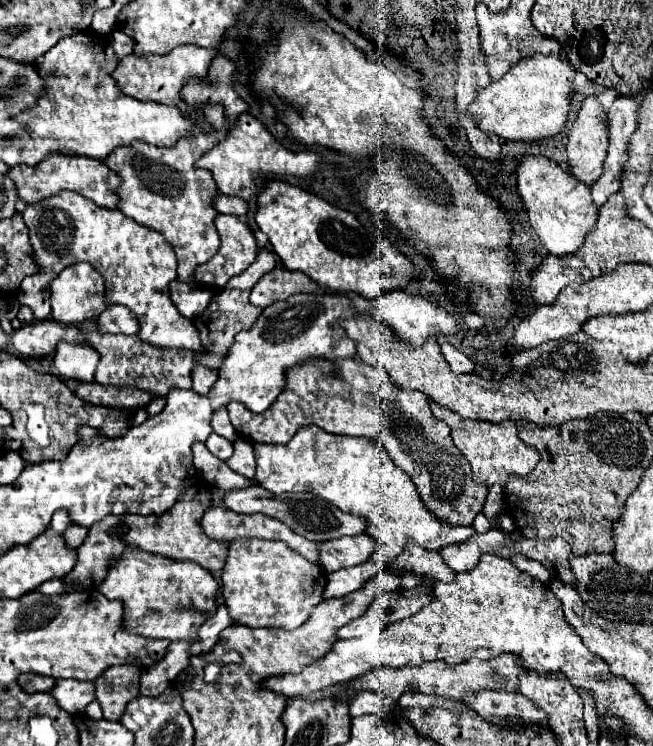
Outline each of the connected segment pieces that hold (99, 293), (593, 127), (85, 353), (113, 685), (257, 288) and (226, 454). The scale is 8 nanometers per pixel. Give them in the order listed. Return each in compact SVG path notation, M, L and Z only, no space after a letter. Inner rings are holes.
M78 262L75 266L68 266L51 282L53 318L63 324L75 324L75 322L87 320L87 318L95 318L97 314L101 314L107 308L103 294L105 294L104 278L91 264ZM87 314L93 314L93 316L87 316Z
M589 96L583 100L581 108L579 108L579 114L569 130L569 136L567 136L567 156L569 156L569 172L579 180L583 182L585 186L591 186L603 172L603 160L605 160L605 154L607 154L607 146L609 146L609 138L607 138L607 132L605 132L605 126L601 124L601 114L603 114L603 106L599 104L599 100L595 96Z
M63 340L55 350L53 364L65 378L77 382L93 382L99 354L89 344L69 344Z
M115 666L95 680L105 720L119 720L127 702L139 696L139 674L141 670L135 666Z
M275 268L265 274L251 290L251 304L259 308L267 308L277 300L285 300L299 292L325 292L325 288L317 286L309 276L301 272L291 272L283 268Z
M215 432L207 438L205 446L207 446L207 448L209 448L209 452L211 452L211 454L215 454L219 460L227 460L227 458L231 458L231 456L233 456L233 444L231 444L229 440L225 440L223 436L215 434Z

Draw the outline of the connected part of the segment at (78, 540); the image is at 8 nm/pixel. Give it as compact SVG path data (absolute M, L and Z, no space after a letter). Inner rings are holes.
M75 524L75 526L69 526L67 532L65 532L67 546L73 548L73 550L77 550L77 548L83 544L85 536L87 536L87 528L81 528L81 526L77 526L77 524Z

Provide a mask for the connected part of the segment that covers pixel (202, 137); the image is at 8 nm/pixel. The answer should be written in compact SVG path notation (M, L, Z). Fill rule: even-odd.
M207 106L205 122L211 122L215 126L213 132L205 134L203 130L197 130L195 134L181 138L173 148L133 142L131 146L117 148L105 158L107 166L121 176L119 210L125 216L133 218L137 224L153 228L155 232L161 232L165 240L169 240L177 254L179 280L193 288L201 288L201 282L195 278L195 268L209 262L221 244L217 228L213 224L219 214L213 208L213 200L219 196L217 184L209 170L197 168L197 160L201 154L213 148L213 144L225 138L223 120L225 118L221 106Z

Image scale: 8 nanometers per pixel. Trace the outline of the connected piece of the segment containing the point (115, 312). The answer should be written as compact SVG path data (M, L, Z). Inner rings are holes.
M109 306L101 316L97 316L101 332L123 332L123 334L135 334L137 332L137 320L125 306Z

